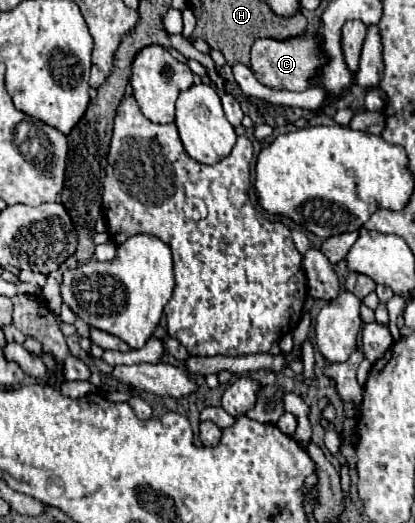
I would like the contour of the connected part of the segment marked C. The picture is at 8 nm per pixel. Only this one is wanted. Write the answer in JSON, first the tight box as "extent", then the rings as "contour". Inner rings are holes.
{"extent":[251,34,329,92],"contour":[[[299,34],[285,40],[275,38],[257,38],[251,46],[251,70],[253,76],[267,88],[273,90],[293,90],[303,92],[319,82],[321,68],[327,66],[329,58],[321,50],[321,34]]]}

